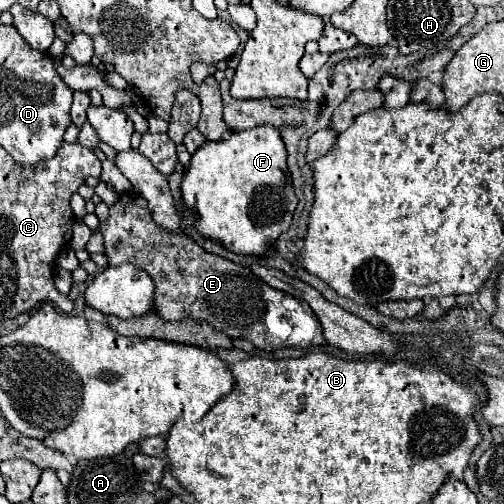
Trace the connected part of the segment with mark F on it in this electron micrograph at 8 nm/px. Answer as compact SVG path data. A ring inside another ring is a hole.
M255 126L243 132L231 132L219 142L203 142L203 146L191 156L191 162L181 178L181 200L195 210L195 228L201 236L211 238L235 254L261 256L265 246L271 246L279 234L283 234L297 208L297 196L287 182L285 146L275 126Z

